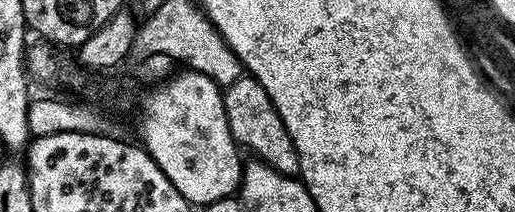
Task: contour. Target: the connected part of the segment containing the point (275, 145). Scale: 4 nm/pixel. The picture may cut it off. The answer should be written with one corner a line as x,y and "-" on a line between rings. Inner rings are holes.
242,75
231,86
223,89
225,115
229,119
229,131
235,144
251,152
252,158
263,161
278,173
287,177
299,177
299,156
297,147
293,147
293,139
289,139
289,131
285,123
281,123
281,115
277,115
277,107
273,107
273,99
250,75

